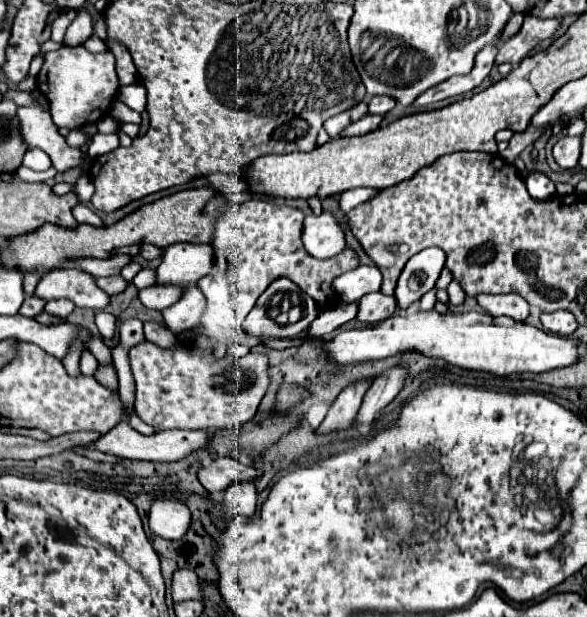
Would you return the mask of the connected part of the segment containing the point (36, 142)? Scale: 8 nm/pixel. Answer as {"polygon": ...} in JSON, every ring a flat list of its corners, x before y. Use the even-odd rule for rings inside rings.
{"polygon":[[35,92,35,100,39,106,21,106,17,108,19,132,27,148,41,148,51,158,53,166,59,172,65,172,73,166,83,164,83,154,79,148,69,148,65,144,65,136,59,134,59,128,53,124,49,114,49,104,41,92]]}

